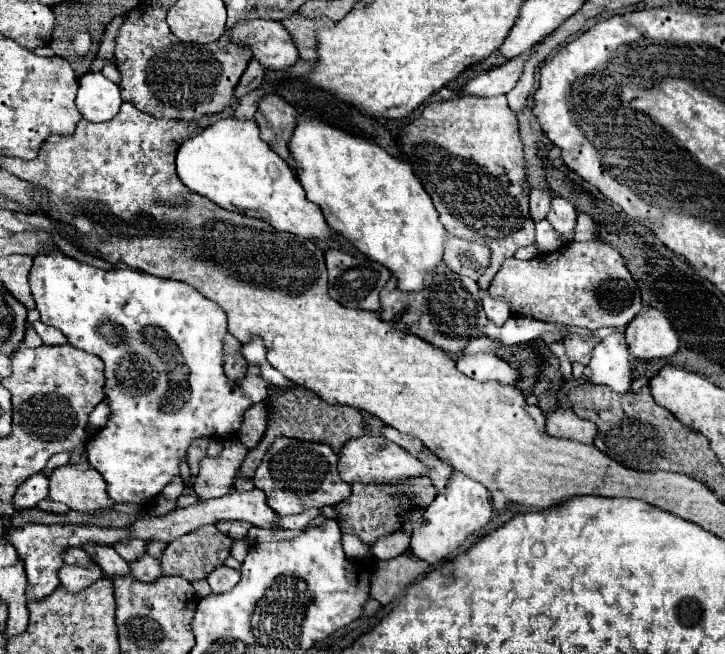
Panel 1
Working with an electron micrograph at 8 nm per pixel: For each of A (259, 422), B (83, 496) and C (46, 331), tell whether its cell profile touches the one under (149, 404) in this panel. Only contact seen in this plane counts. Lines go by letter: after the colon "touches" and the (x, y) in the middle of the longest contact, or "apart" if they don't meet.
A: touches (243, 416)
B: touches (102, 479)
C: touches (56, 329)

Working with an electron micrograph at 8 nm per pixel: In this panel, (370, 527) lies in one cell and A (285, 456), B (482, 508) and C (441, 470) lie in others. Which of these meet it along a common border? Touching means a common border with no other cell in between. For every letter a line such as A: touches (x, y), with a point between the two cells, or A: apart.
A: touches (346, 498)
B: touches (431, 503)
C: touches (432, 484)

